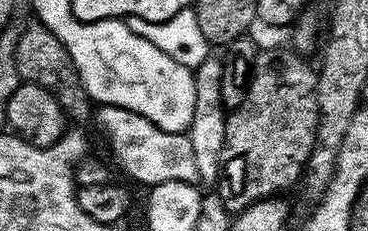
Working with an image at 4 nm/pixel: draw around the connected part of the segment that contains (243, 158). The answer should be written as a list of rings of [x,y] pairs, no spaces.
[[[292,48],[261,49],[256,55],[256,63],[252,65],[252,77],[248,79],[248,91],[242,104],[238,104],[238,108],[227,115],[218,193],[222,204],[226,204],[230,212],[245,210],[250,204],[273,197],[277,192],[284,192],[280,190],[287,186],[295,187],[301,181],[310,152],[316,147],[316,129],[320,115],[316,95],[317,71],[313,63],[311,66],[304,58],[307,57],[303,53]]]

